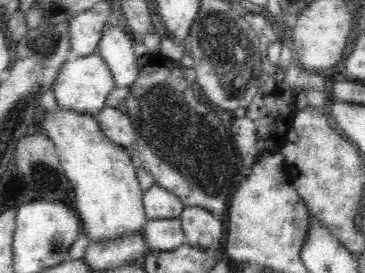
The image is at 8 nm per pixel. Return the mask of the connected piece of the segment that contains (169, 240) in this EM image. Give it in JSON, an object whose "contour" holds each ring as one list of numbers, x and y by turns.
{"contour":[[180,217,148,219,143,226,143,232,148,244,161,251,176,250,186,243]]}

